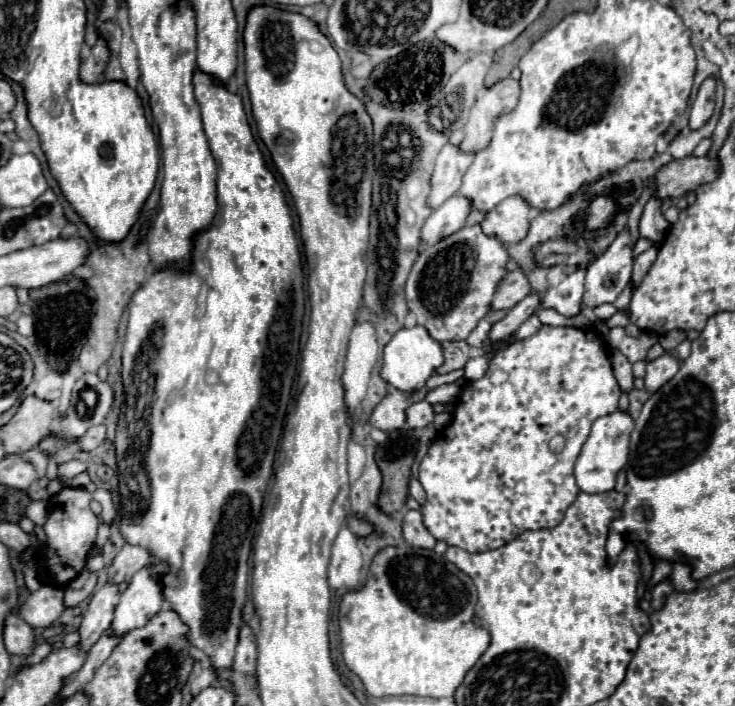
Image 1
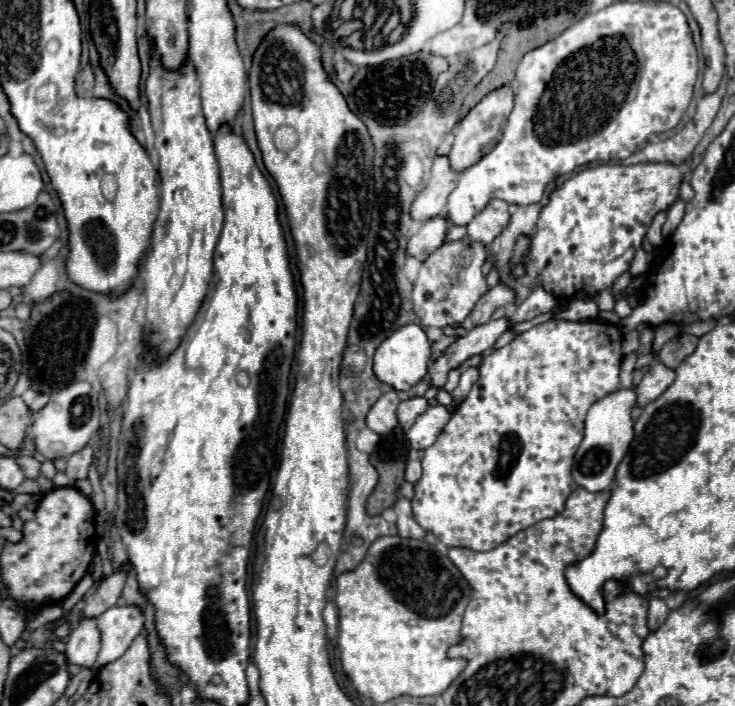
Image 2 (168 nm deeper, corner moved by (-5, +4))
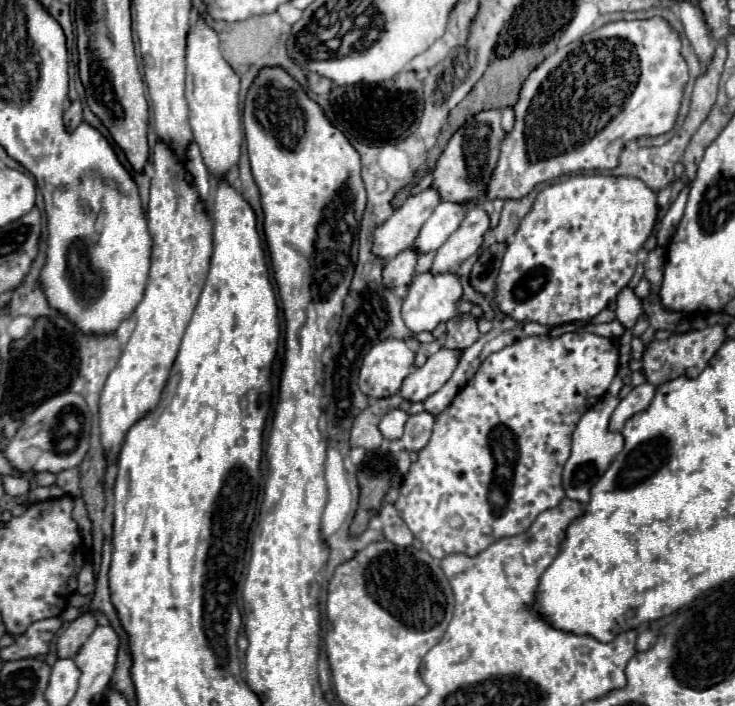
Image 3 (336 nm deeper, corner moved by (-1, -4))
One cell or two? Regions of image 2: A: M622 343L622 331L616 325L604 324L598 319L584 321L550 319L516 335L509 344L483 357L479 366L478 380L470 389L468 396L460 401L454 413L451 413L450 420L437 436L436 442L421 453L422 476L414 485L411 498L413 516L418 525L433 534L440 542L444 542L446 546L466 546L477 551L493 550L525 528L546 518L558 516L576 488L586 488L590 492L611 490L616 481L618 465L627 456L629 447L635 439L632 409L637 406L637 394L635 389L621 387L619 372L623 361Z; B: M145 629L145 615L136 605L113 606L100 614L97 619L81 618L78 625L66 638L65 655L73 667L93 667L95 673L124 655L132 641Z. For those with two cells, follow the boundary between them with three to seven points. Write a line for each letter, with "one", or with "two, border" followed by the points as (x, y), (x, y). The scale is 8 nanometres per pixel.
A: two, border (620, 386), (597, 400), (584, 416), (583, 436), (571, 466), (571, 475), (578, 487)
B: two, border (97, 619), (96, 626), (100, 632), (100, 647), (93, 667)

